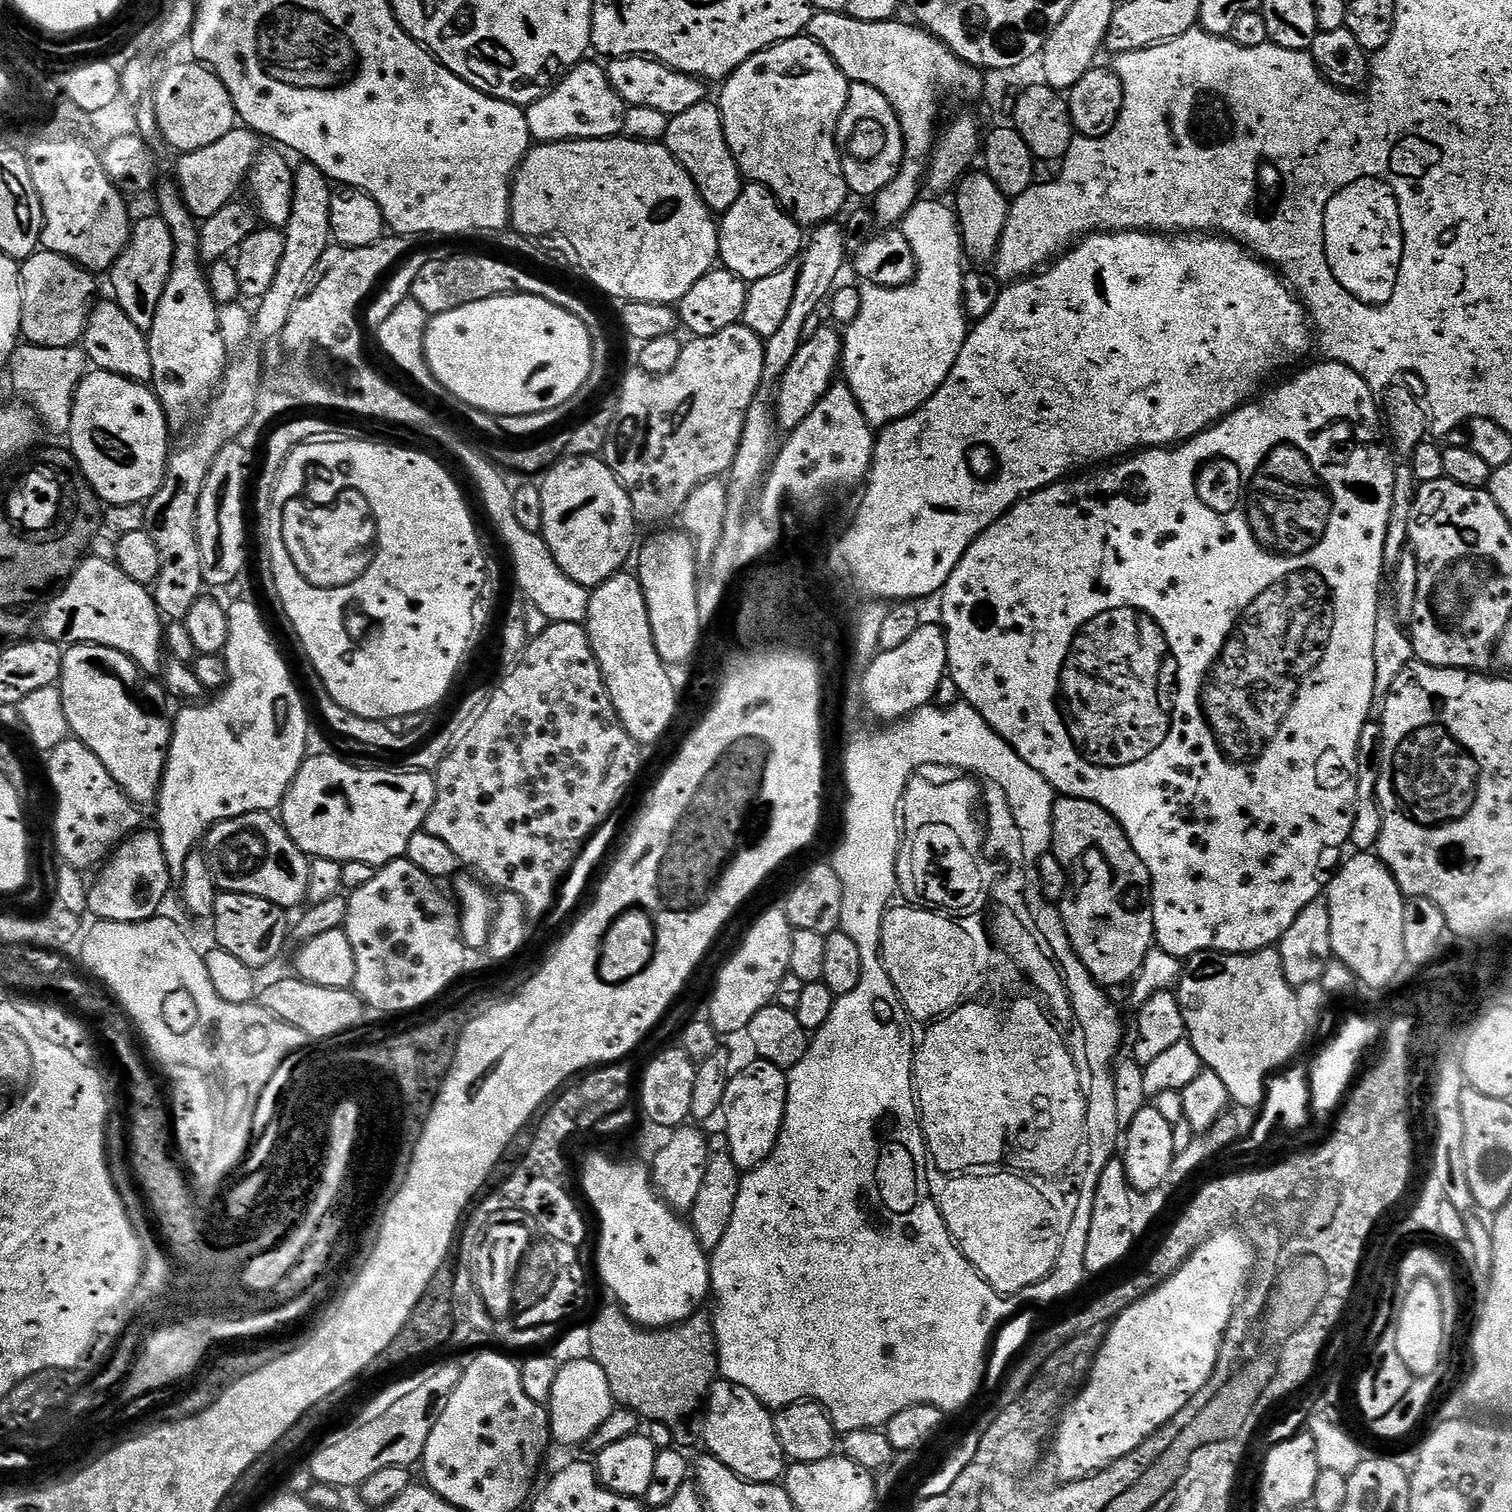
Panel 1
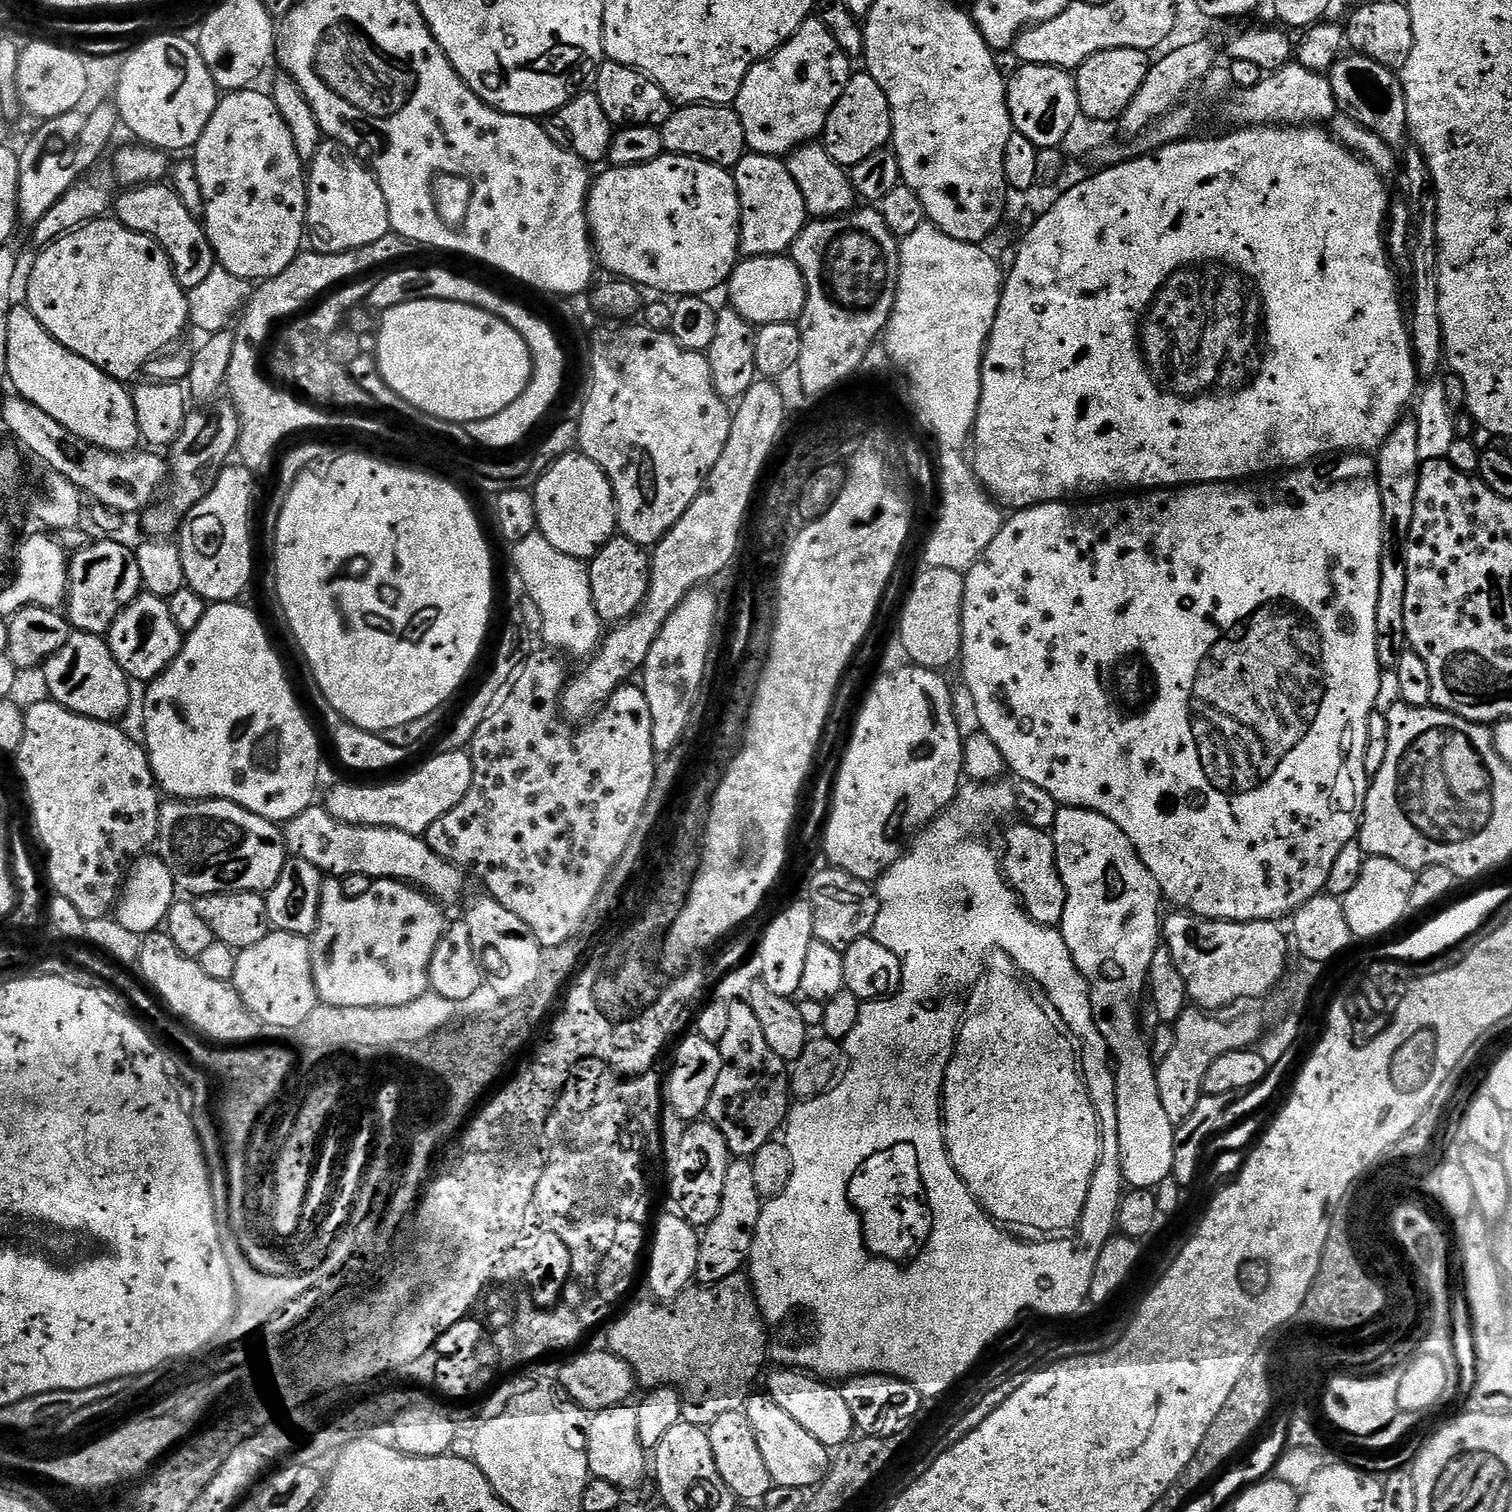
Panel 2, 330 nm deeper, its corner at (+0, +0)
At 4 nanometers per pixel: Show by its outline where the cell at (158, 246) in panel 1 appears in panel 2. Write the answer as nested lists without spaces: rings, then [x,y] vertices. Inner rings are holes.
[[[167,183],[141,184],[129,187],[114,200],[114,216],[120,223],[135,232],[153,236],[166,250],[174,274],[184,289],[199,286],[218,267],[216,255],[204,233],[201,221],[195,220],[182,206],[178,194]]]

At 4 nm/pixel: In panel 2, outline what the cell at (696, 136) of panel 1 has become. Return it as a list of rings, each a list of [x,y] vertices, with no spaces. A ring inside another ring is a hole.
[[[686,104],[677,107],[660,129],[660,133],[665,153],[674,156],[693,156],[729,170],[735,169],[736,163],[745,156],[748,146],[746,134],[742,130],[742,122],[738,118],[735,107],[722,104]]]

